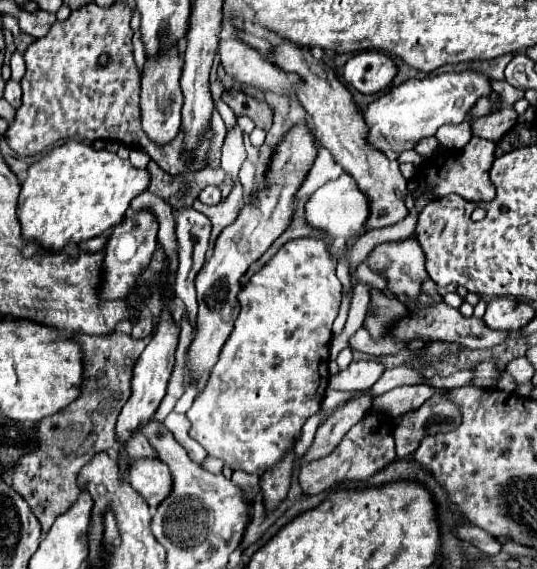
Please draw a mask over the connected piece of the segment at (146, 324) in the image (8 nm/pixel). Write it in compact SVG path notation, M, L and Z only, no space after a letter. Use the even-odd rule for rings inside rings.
M135 320L133 322L133 332L131 332L131 336L137 340L141 340L141 338L147 338L149 334L153 332L153 320Z

